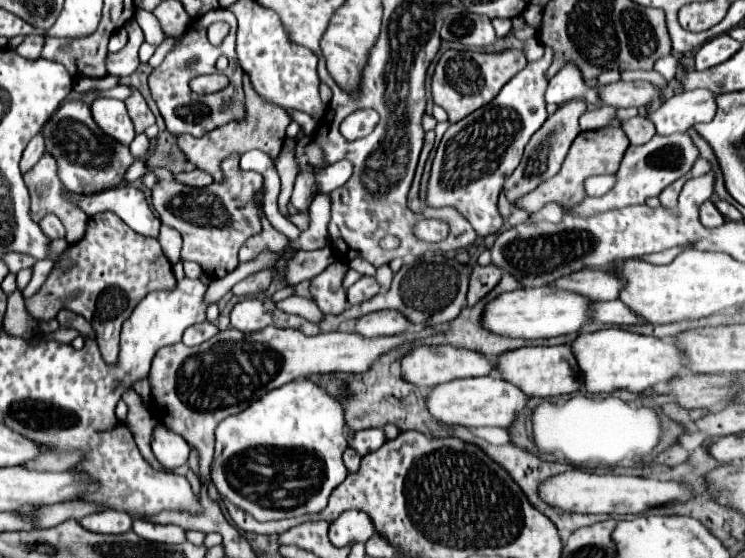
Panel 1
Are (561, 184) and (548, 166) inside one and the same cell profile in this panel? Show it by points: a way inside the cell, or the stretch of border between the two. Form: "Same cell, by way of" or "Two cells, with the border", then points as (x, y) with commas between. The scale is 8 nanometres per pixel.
Two cells, with the border (533, 192), (539, 185), (545, 184), (545, 181), (552, 180), (553, 177), (557, 176), (557, 173), (560, 173), (570, 149)

